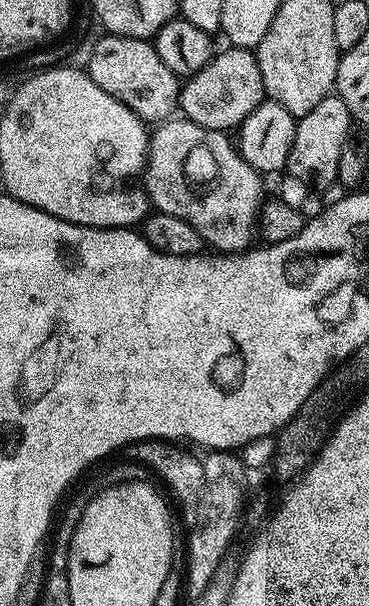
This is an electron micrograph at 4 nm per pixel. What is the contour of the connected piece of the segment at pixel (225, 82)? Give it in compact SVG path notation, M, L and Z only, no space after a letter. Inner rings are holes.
M248 48L227 49L213 53L207 65L181 85L179 109L183 117L202 128L232 132L265 101L266 95L255 53Z

